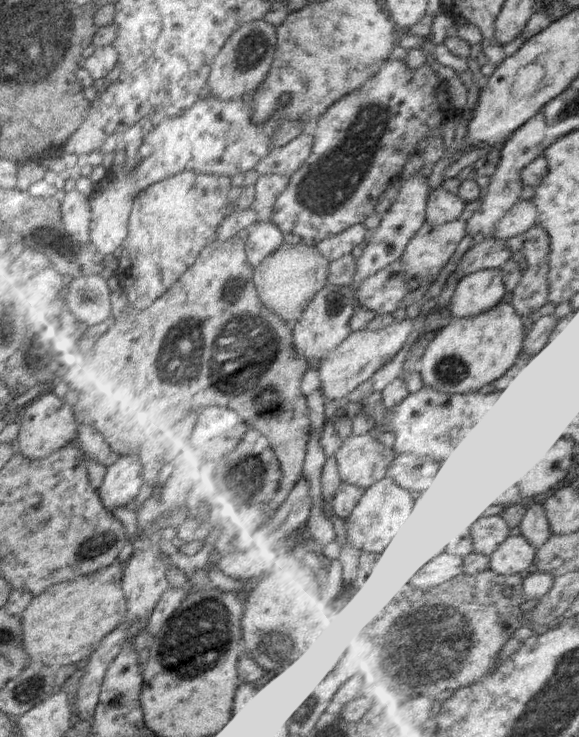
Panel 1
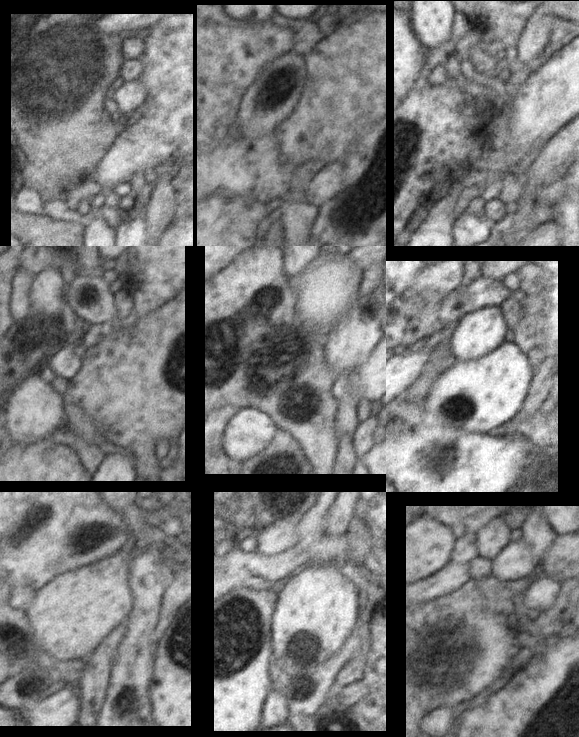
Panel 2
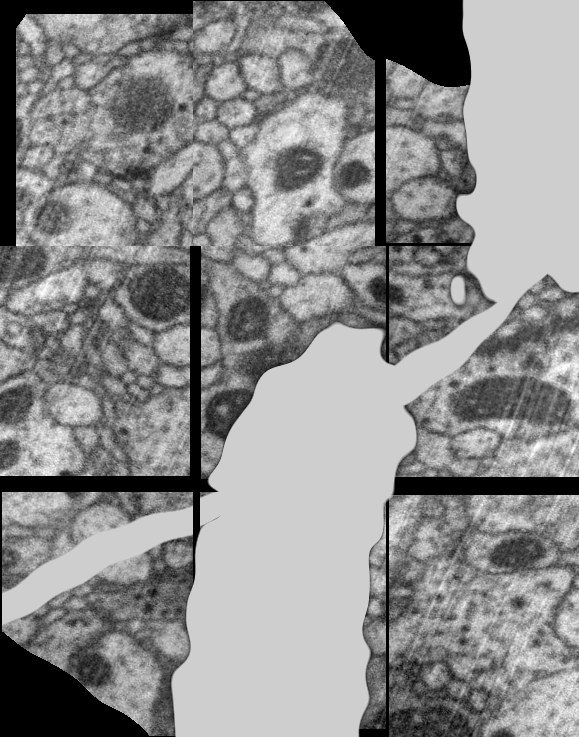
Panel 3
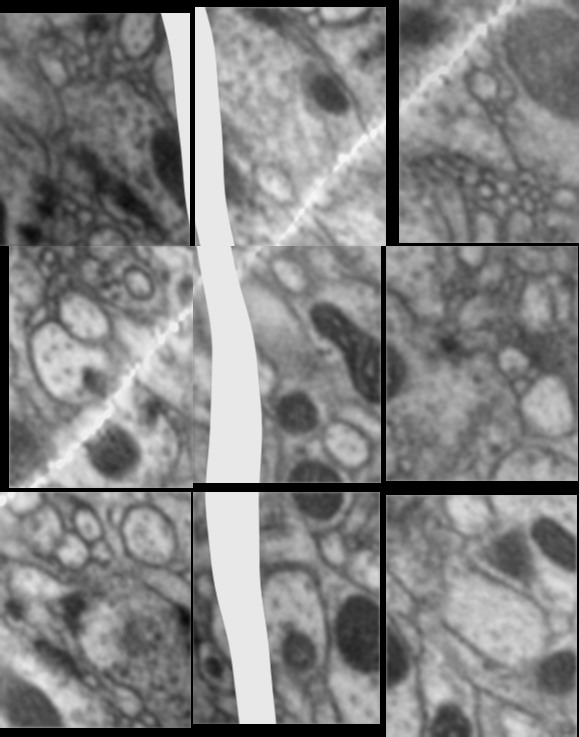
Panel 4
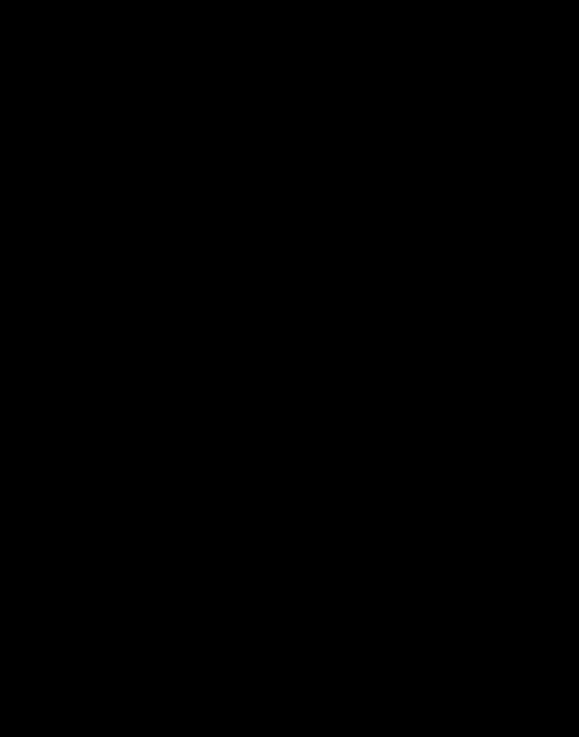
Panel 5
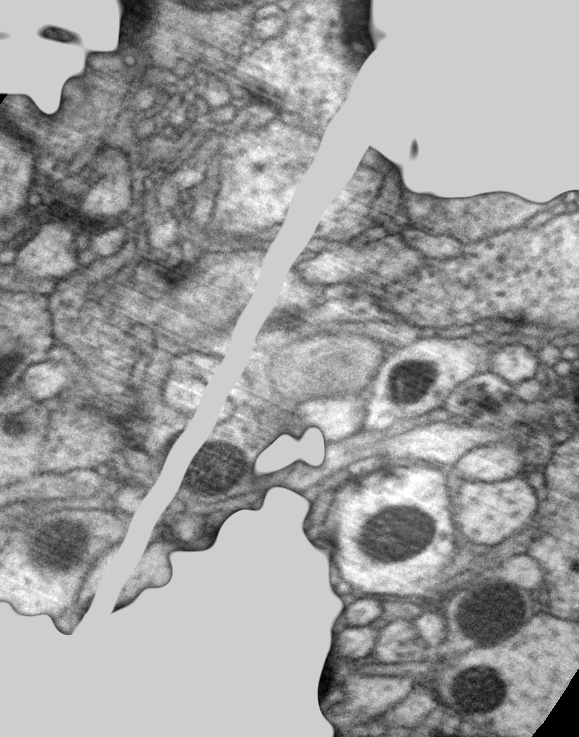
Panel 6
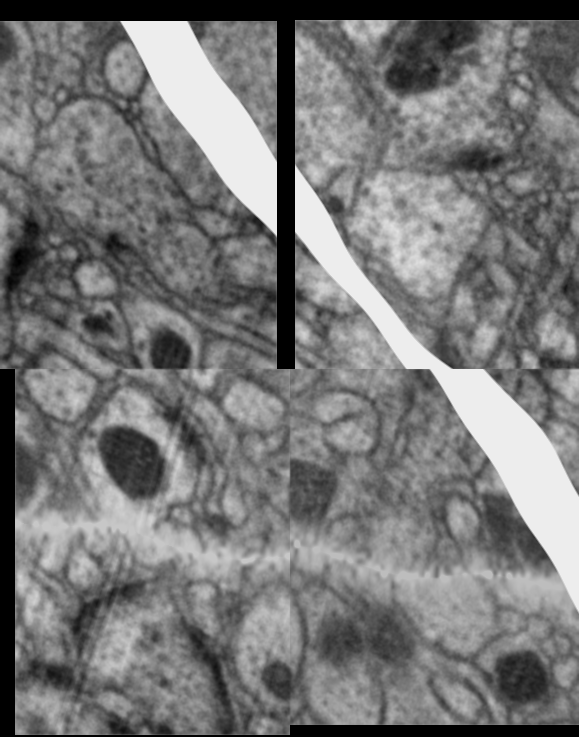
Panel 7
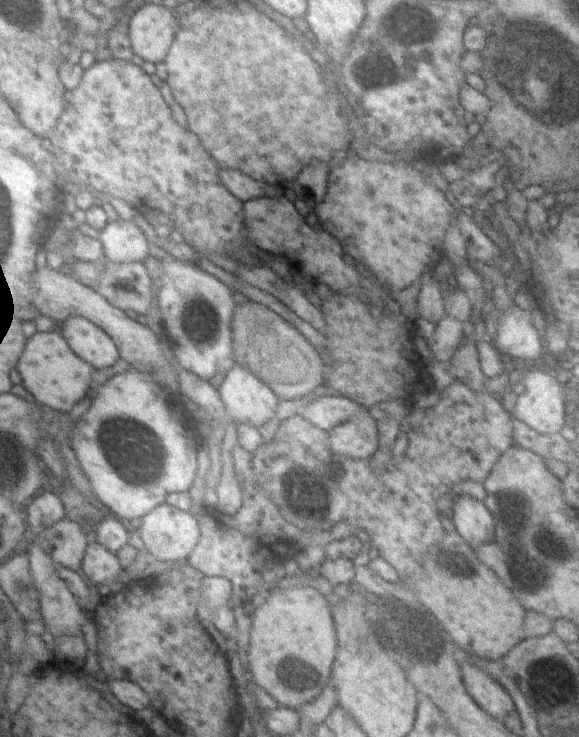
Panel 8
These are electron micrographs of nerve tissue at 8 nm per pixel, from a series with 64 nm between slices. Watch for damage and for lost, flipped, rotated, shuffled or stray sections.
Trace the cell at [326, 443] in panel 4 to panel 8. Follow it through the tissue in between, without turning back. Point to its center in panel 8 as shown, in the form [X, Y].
[355, 437]

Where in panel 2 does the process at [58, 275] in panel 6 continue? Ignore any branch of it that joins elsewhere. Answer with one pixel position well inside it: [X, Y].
[36, 411]

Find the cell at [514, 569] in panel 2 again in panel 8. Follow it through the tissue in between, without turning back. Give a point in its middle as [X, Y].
[100, 567]

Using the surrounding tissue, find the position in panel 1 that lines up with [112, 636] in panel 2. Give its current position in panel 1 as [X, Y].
[106, 641]

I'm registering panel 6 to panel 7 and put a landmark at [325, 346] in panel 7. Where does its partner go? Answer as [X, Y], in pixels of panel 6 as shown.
[300, 315]

